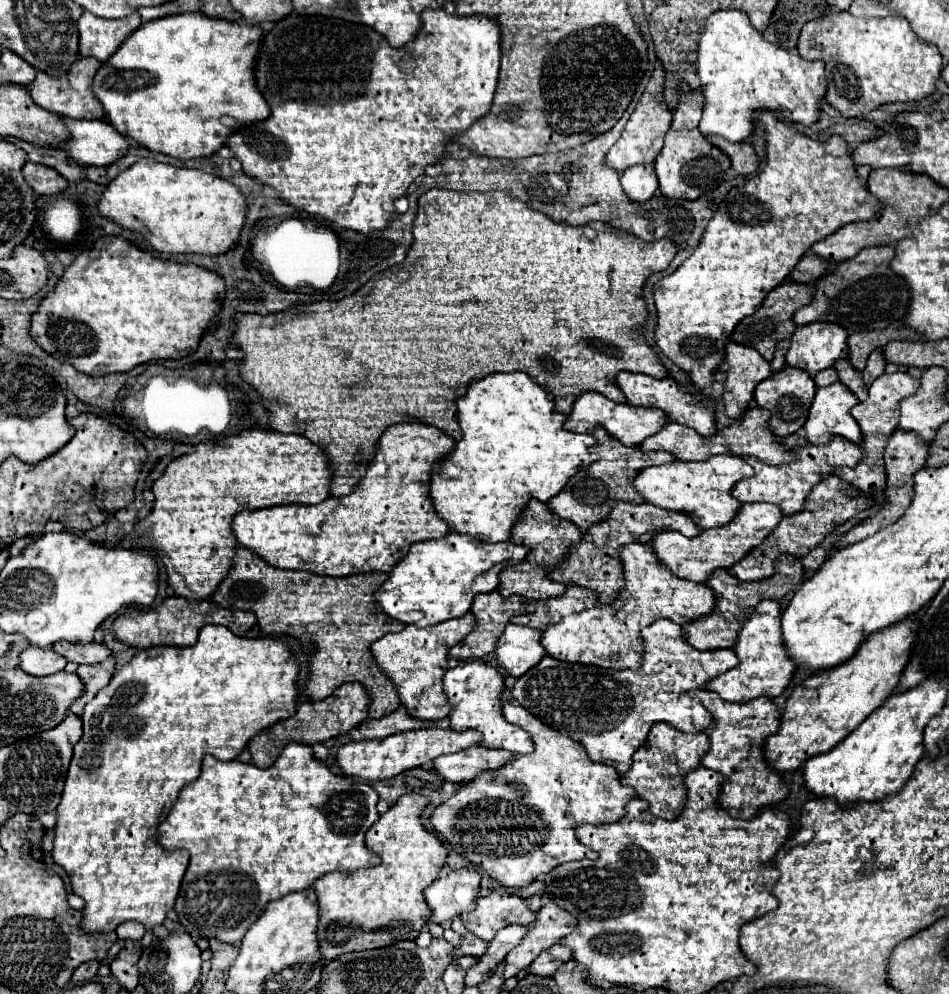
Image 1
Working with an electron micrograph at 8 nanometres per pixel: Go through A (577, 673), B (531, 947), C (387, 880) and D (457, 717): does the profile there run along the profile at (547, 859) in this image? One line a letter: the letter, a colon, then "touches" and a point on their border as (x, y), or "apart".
A: touches (567, 736)
B: apart
C: touches (440, 839)
D: touches (520, 728)

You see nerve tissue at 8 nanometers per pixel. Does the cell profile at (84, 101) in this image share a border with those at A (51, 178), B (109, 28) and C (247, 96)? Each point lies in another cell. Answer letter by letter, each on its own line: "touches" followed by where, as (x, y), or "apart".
A: apart
B: touches (91, 56)
C: touches (93, 92)

